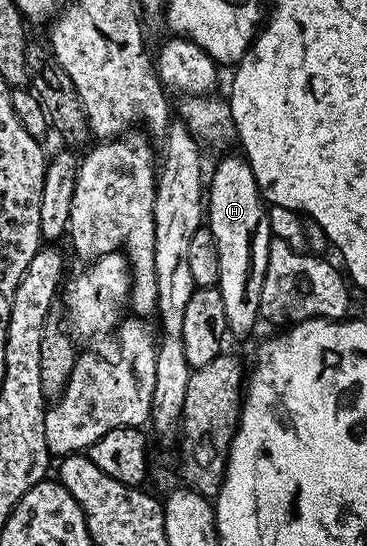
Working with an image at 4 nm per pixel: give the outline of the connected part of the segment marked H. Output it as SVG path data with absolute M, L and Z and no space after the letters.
M240 156L240 158L224 158L216 166L216 171L211 171L210 181L206 186L206 225L210 228L210 232L214 232L214 240L218 243L218 272L220 273L220 280L218 289L222 296L222 304L226 308L226 320L228 321L228 329L234 335L248 334L255 328L256 322L261 321L260 316L260 301L262 300L262 280L266 280L266 260L268 259L268 249L272 243L273 235L271 226L268 223L268 211L266 209L266 202L261 197L260 185L256 182L256 177L252 171L252 165L247 160L247 157Z

